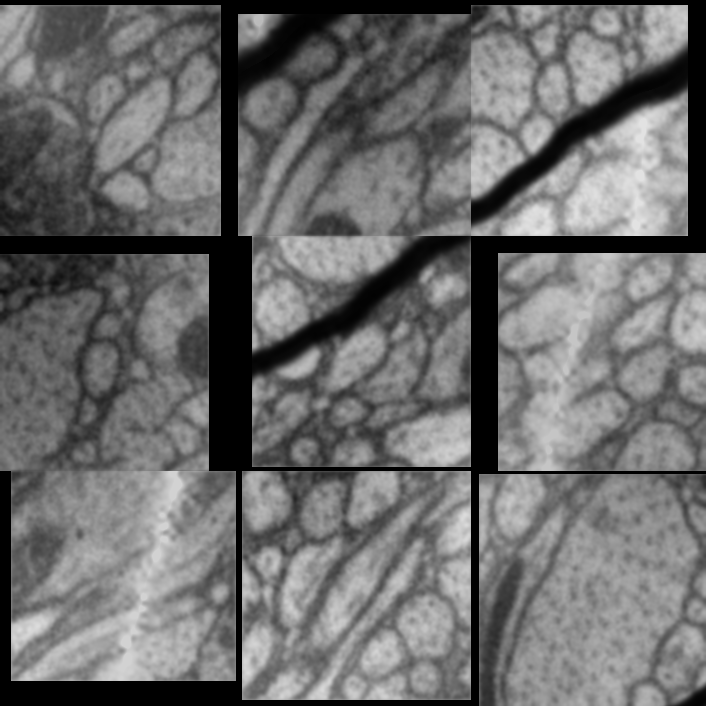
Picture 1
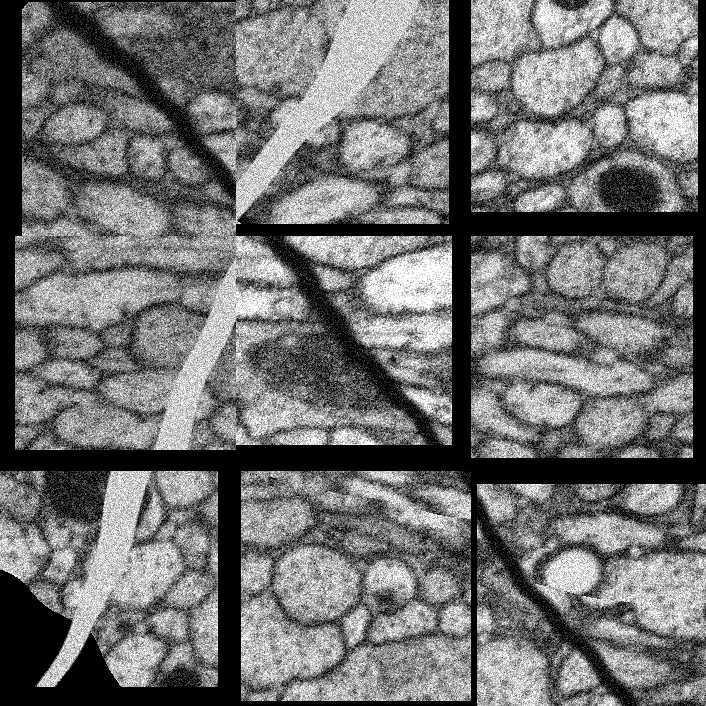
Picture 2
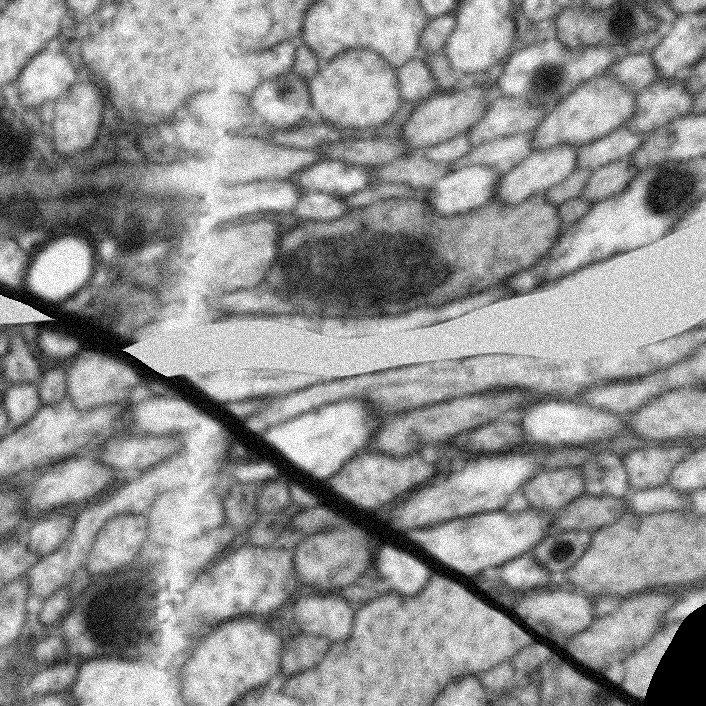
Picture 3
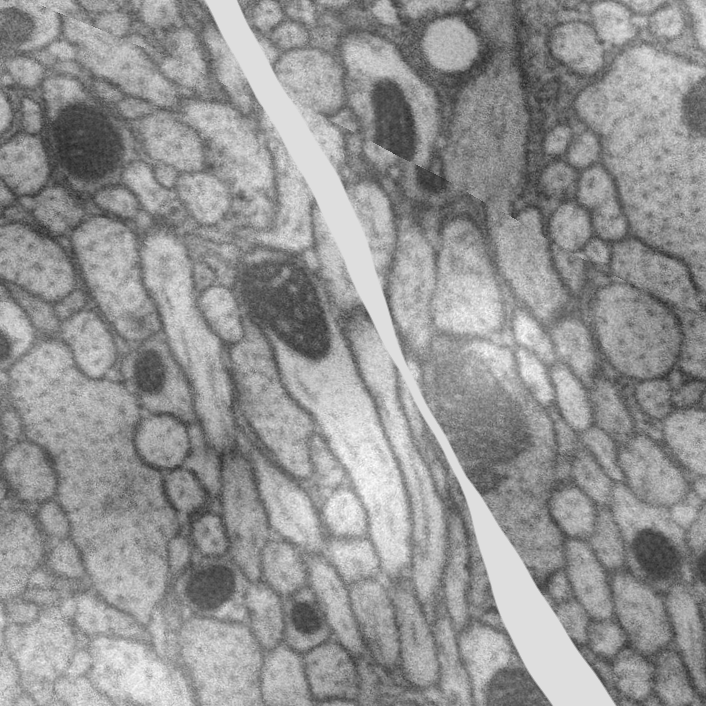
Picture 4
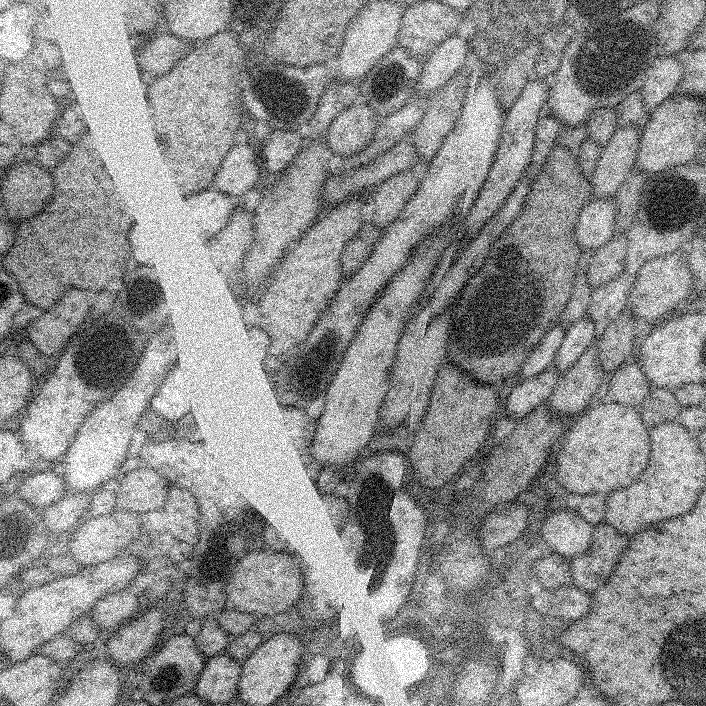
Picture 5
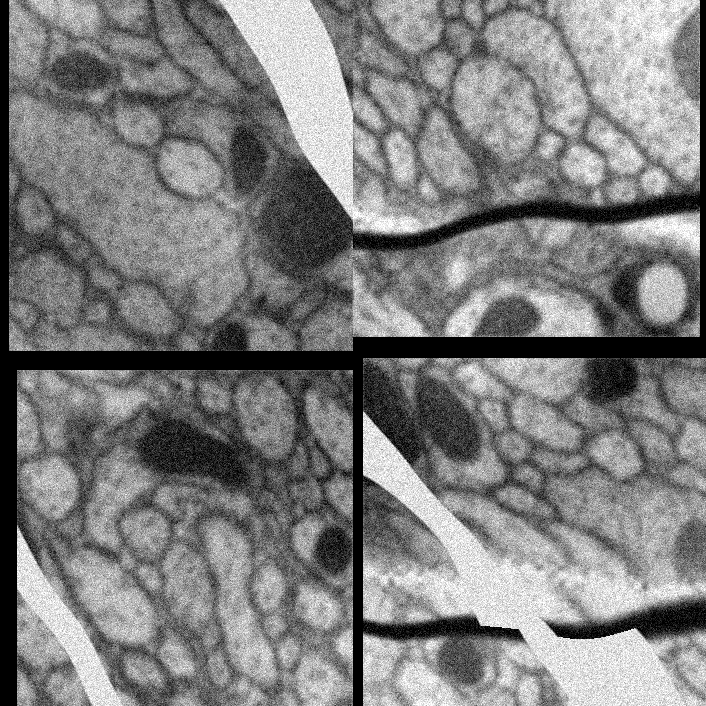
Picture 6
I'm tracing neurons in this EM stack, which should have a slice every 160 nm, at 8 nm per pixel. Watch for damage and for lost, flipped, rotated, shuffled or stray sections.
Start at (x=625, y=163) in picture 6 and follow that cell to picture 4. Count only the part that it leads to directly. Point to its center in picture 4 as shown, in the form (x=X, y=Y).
(x=594, y=188)

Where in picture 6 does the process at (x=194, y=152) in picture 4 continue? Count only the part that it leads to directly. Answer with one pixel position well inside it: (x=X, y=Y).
(x=190, y=595)

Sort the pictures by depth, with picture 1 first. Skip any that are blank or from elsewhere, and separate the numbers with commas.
1, 2, 3, 4, 5, 6

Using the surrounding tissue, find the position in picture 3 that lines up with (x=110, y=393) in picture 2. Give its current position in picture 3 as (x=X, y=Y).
(x=538, y=167)

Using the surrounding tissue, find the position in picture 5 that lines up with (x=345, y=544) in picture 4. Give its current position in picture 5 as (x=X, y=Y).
(x=407, y=148)

